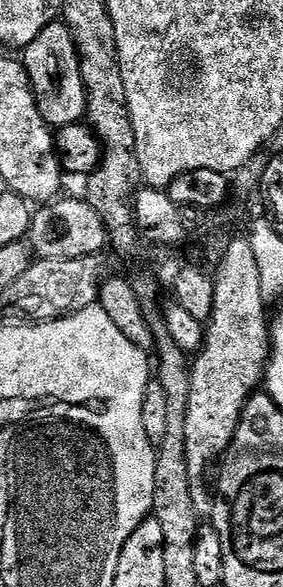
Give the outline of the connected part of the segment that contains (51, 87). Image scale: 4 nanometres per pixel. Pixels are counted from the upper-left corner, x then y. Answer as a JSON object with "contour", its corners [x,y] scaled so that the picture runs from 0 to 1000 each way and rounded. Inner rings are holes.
{"contour":[[[226,37],[166,41],[81,85],[74,102],[106,133],[134,186],[180,218],[272,213],[304,201],[307,157],[279,112],[279,89]]]}

